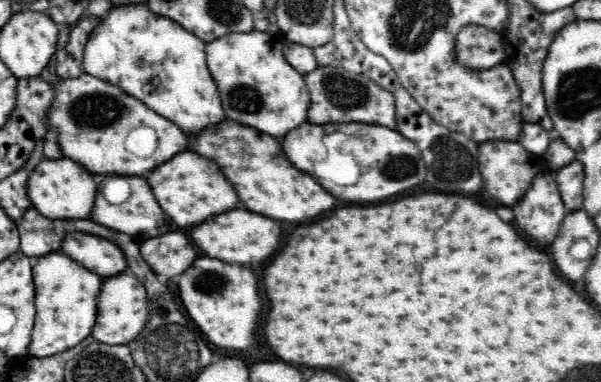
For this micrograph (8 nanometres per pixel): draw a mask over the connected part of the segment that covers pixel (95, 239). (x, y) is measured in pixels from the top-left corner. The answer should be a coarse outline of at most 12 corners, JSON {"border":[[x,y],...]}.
{"border":[[72,232],[61,248],[100,276],[126,270],[122,250],[100,236]]}

